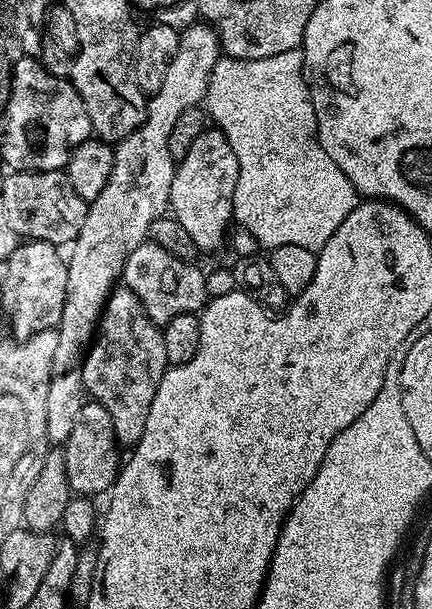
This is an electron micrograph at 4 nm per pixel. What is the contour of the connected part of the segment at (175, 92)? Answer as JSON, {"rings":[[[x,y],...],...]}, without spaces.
{"rings":[[[198,21],[180,32],[179,49],[167,69],[167,77],[163,77],[163,85],[153,95],[148,96],[143,125],[135,133],[116,144],[113,153],[113,168],[107,185],[99,193],[97,199],[89,203],[89,212],[83,221],[83,229],[79,229],[76,239],[71,244],[73,252],[67,255],[69,276],[67,277],[67,293],[63,305],[61,324],[55,329],[59,333],[59,349],[55,349],[51,385],[47,389],[47,433],[53,445],[64,445],[71,437],[71,429],[75,429],[75,417],[79,417],[79,409],[87,402],[87,392],[81,380],[81,364],[85,362],[85,353],[101,319],[101,311],[109,300],[109,293],[118,286],[122,278],[127,257],[135,253],[139,244],[149,239],[151,221],[166,214],[171,193],[171,181],[175,170],[175,160],[169,148],[171,128],[183,113],[183,109],[201,107],[205,102],[207,85],[211,81],[211,73],[218,59],[222,58],[221,38],[216,30],[204,21]]]}

